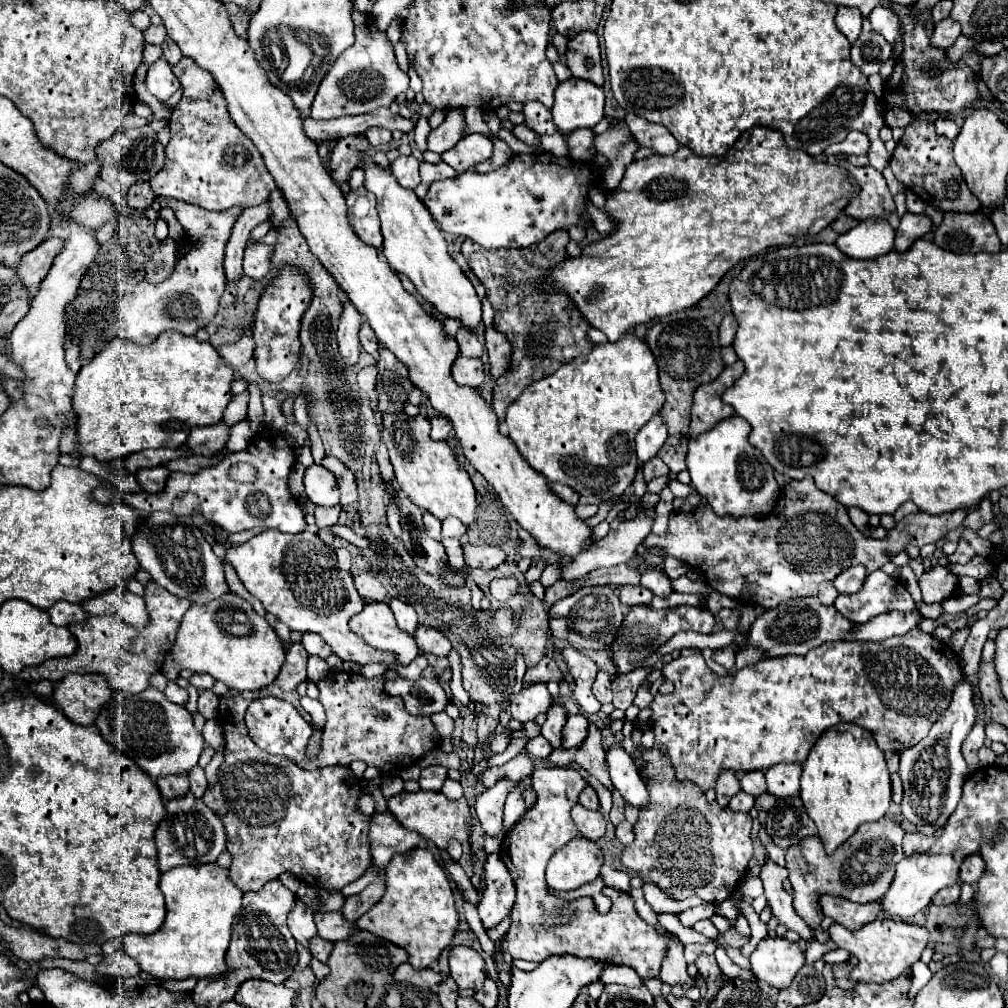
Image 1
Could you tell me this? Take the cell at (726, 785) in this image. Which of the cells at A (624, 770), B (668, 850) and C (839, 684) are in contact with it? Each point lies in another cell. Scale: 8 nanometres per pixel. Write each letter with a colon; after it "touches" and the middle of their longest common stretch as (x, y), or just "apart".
A: apart
B: touches (720, 805)
C: touches (721, 772)

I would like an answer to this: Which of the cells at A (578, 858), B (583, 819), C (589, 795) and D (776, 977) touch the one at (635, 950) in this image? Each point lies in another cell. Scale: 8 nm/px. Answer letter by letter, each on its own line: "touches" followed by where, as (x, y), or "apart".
A: touches (552, 855)
B: touches (573, 820)
C: touches (581, 792)
D: apart

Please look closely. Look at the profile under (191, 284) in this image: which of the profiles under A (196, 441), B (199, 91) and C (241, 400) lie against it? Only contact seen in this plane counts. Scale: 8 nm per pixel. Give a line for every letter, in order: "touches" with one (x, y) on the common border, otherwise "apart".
A: apart
B: touches (199, 206)
C: apart

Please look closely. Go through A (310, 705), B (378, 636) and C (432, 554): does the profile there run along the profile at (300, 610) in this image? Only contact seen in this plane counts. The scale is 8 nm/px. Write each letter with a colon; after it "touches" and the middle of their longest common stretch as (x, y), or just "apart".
A: apart
B: touches (368, 643)
C: apart

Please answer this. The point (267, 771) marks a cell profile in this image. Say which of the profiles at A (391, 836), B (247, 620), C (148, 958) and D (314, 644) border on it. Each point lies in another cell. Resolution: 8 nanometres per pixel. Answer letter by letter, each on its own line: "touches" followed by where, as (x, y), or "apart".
A: touches (368, 840)
B: touches (262, 687)
C: touches (233, 882)
D: touches (305, 649)

